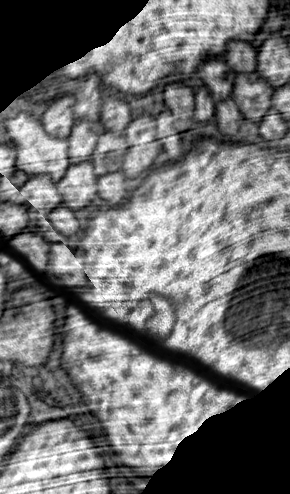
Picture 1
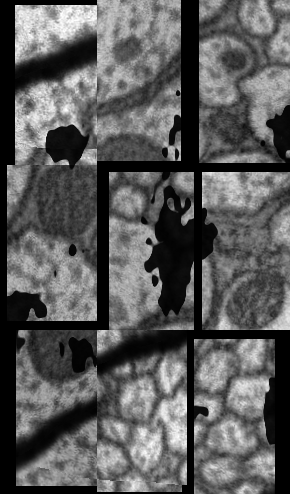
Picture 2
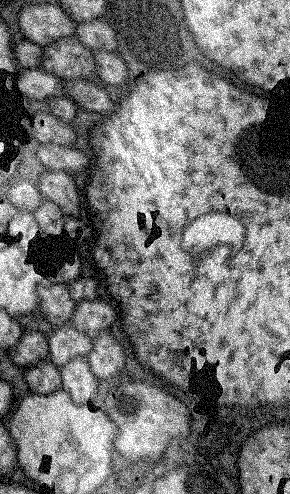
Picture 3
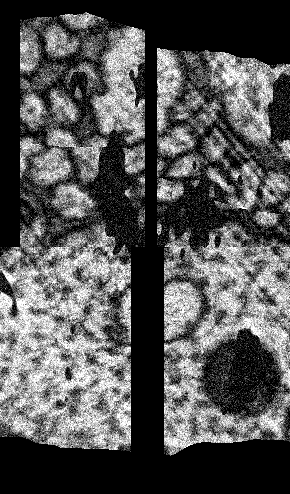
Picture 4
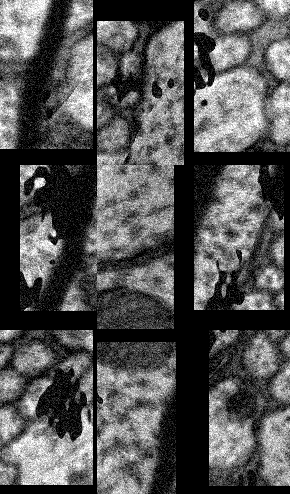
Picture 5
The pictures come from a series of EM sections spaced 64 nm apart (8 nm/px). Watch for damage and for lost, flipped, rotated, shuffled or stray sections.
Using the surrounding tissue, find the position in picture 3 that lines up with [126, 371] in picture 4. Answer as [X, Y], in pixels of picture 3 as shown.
[278, 236]

